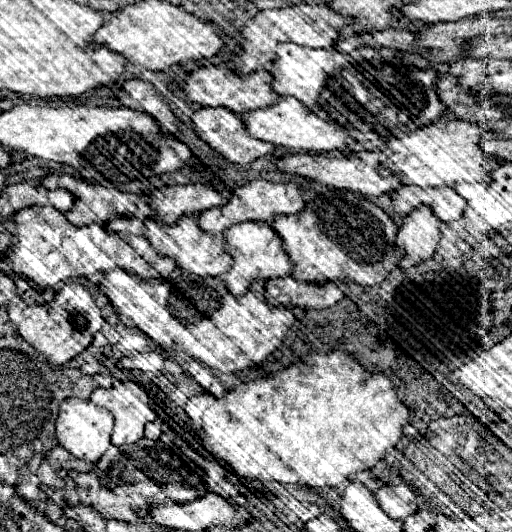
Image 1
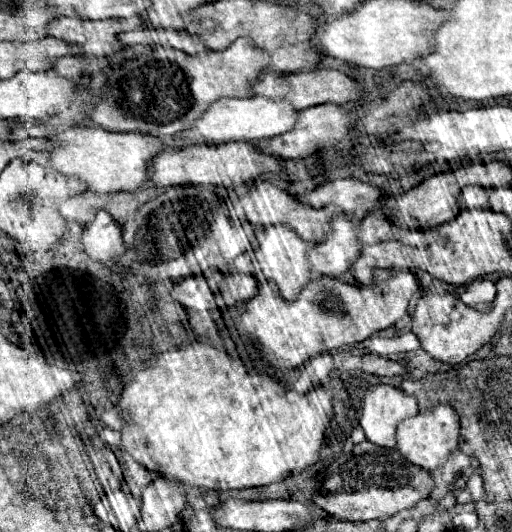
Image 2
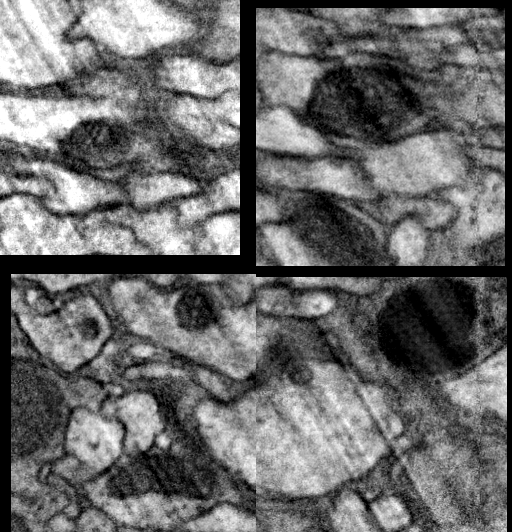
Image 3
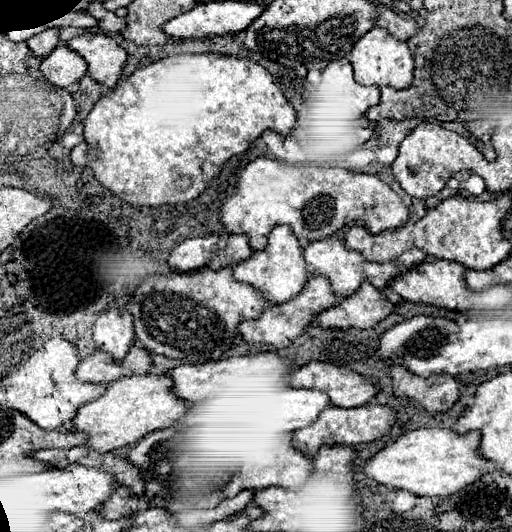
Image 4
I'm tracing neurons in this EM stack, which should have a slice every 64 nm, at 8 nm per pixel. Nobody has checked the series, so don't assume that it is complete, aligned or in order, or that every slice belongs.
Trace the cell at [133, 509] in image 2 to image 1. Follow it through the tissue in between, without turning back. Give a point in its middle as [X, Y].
[398, 501]

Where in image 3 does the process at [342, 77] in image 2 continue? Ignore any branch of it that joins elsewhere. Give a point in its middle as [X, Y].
[182, 74]

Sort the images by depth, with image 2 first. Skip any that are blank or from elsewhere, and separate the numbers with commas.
2, 4, 3, 1

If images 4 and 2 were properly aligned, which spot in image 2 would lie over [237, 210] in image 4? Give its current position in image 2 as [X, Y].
[251, 325]

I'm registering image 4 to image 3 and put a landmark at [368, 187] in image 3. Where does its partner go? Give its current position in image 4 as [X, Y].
[162, 380]

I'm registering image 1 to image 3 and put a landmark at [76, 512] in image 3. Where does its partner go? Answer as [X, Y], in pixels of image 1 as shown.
[66, 504]

